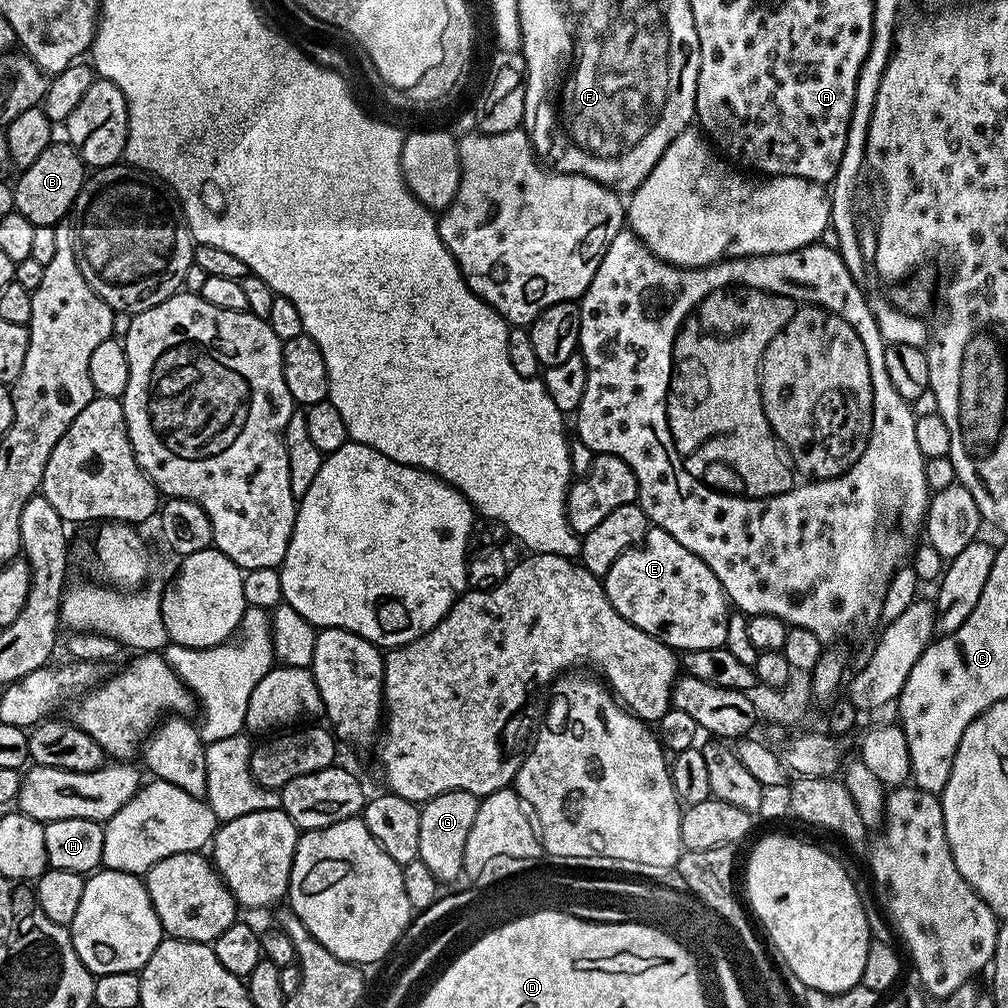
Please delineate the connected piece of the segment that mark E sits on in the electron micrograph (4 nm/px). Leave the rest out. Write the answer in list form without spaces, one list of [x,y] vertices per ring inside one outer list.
[[[649,527],[642,543],[622,553],[602,577],[602,583],[614,610],[618,610],[626,622],[638,626],[638,630],[646,630],[646,634],[668,644],[677,653],[725,647],[730,604],[724,595],[724,587],[702,558],[686,550],[686,546],[666,534],[666,530]]]

